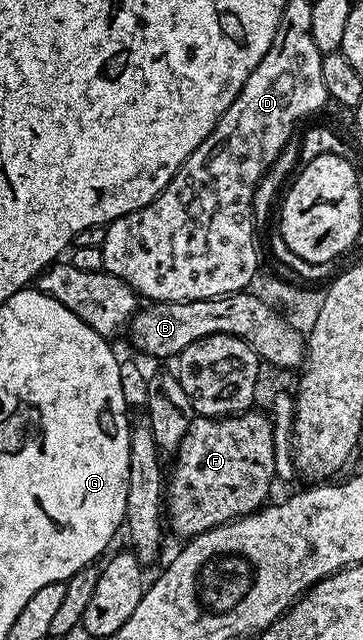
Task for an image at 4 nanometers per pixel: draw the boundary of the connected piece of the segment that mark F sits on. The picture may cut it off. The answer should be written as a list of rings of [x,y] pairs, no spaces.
[[[256,411],[238,412],[234,416],[196,416],[190,428],[186,430],[180,447],[174,453],[176,461],[172,464],[172,477],[169,475],[166,480],[166,516],[169,521],[172,519],[172,528],[178,535],[184,536],[183,538],[191,538],[211,528],[217,528],[219,524],[230,524],[234,520],[239,520],[242,516],[249,516],[251,512],[256,511],[269,499],[267,496],[268,491],[272,488],[272,480],[275,481],[277,479],[274,434],[272,433],[272,421],[269,413],[267,411]]]

